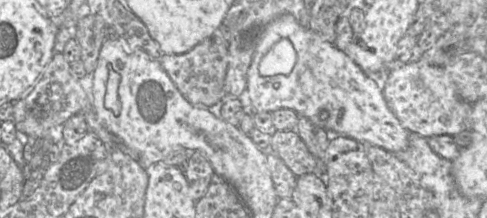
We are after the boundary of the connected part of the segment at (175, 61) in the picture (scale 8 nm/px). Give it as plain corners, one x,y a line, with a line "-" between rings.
219,31
182,54
162,54
159,62
179,92
199,108
222,103
228,67
228,42

